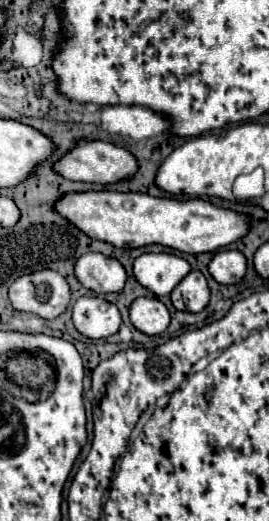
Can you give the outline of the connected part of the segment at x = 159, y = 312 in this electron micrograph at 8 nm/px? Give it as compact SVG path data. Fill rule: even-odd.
M136 298L130 306L132 324L144 334L160 334L170 324L170 312L158 298Z

